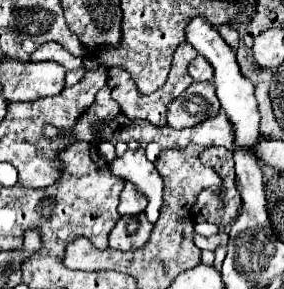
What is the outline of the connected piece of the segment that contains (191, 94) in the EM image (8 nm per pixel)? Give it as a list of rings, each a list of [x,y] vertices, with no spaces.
[[[193,82],[179,98],[169,104],[167,124],[171,128],[191,128],[219,112],[213,82]]]

